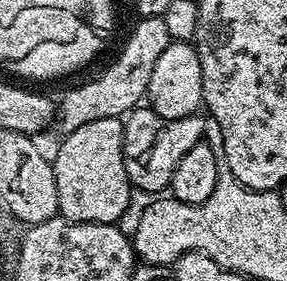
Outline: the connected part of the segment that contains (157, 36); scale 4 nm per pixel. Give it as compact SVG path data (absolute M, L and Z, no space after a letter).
M157 17L139 19L132 29L127 44L119 51L119 56L100 73L96 79L83 83L80 87L71 87L57 103L57 127L66 133L89 125L89 121L101 121L101 117L114 119L125 117L144 102L149 77L153 74L153 65L161 53L173 40L165 27L165 21Z

